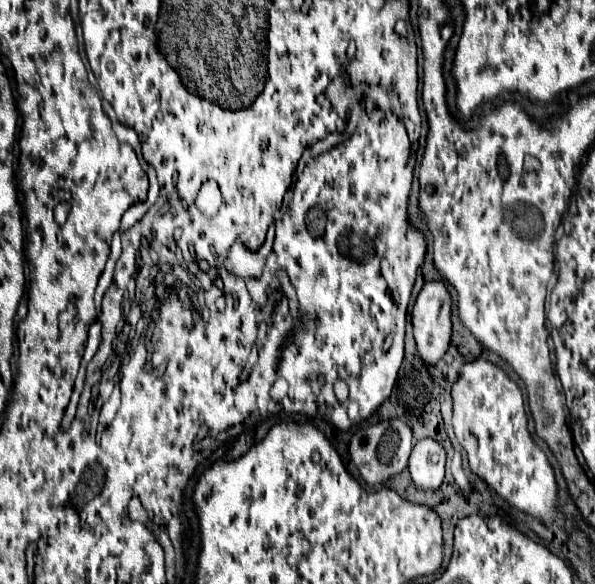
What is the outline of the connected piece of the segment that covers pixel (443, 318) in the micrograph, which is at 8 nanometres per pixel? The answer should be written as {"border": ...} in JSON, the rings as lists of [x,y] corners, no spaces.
{"border":[[[441,281],[427,283],[413,307],[413,333],[421,359],[435,365],[451,343],[451,295]]]}

